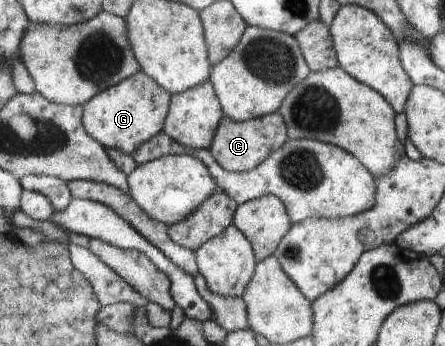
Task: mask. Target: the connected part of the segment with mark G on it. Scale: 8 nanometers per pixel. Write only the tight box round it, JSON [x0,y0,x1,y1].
[84,71,172,154]

